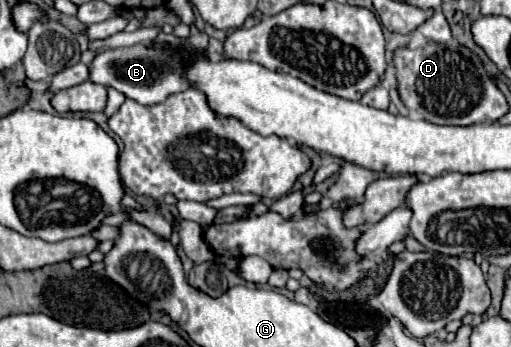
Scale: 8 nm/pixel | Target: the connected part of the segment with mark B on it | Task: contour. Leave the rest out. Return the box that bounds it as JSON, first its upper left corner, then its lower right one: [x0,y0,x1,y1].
[90,44,192,106]

